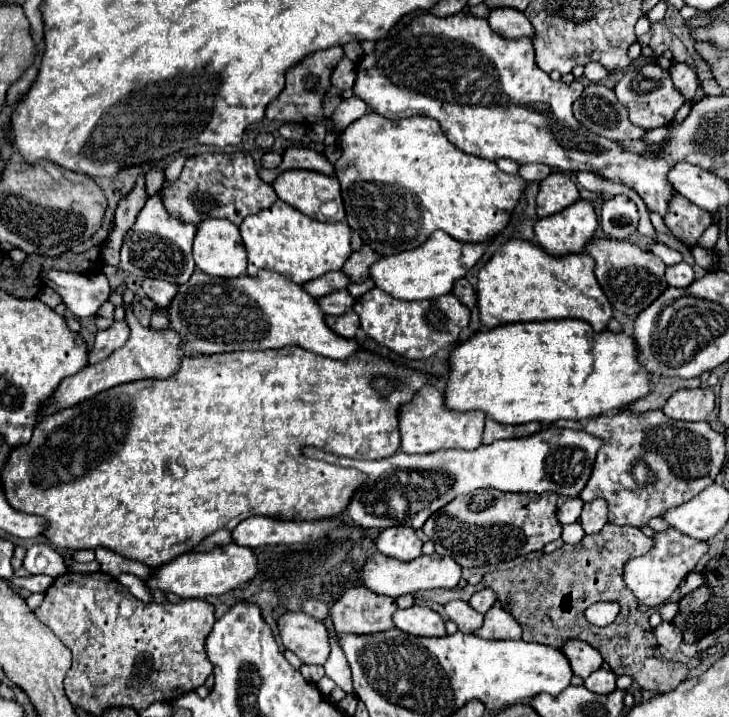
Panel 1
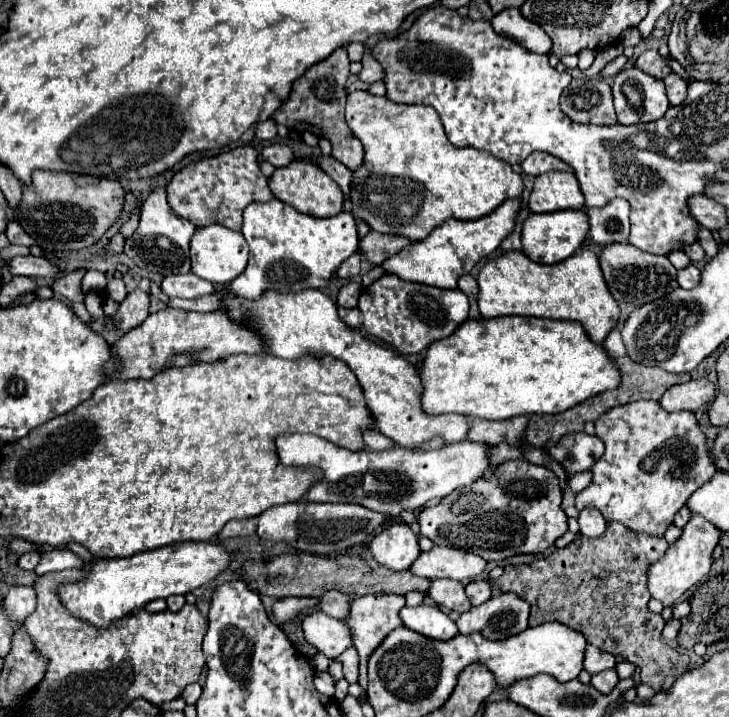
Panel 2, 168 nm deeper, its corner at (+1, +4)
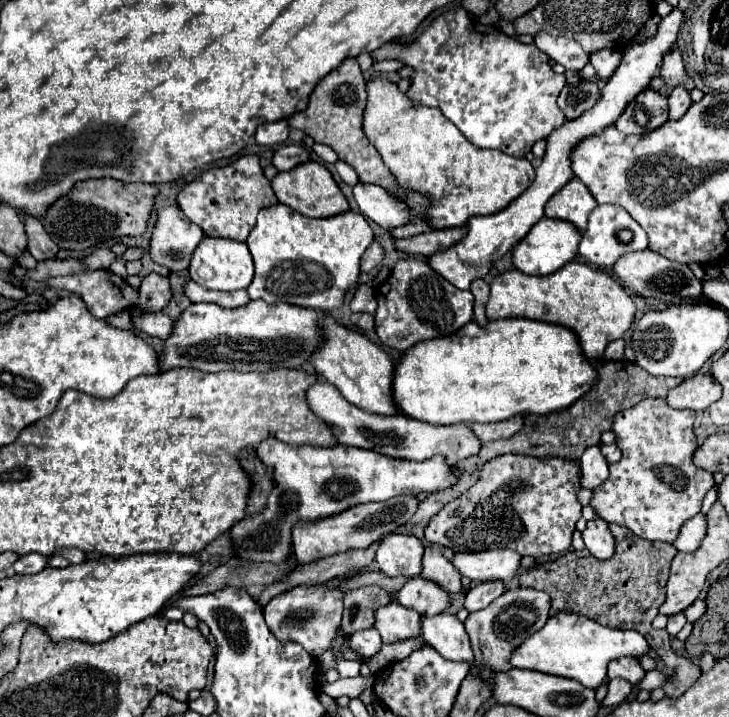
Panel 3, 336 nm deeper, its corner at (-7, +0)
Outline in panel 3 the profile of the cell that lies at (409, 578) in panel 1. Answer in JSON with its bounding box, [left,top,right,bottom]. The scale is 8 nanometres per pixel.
[453,549,521,581]

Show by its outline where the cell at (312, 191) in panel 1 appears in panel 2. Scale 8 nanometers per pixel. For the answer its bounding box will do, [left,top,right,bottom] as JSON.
[269,159,345,217]

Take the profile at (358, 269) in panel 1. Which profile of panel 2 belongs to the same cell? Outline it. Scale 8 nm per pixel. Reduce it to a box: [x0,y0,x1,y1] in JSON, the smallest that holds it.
[359,231,409,267]

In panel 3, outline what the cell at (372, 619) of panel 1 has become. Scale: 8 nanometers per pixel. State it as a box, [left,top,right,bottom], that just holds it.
[375,601,421,643]

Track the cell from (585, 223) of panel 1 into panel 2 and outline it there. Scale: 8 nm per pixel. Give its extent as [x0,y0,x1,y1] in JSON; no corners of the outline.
[521,209,589,263]

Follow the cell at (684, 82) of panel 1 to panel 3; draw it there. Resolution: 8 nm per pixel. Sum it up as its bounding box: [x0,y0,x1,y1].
[669,87,691,119]

